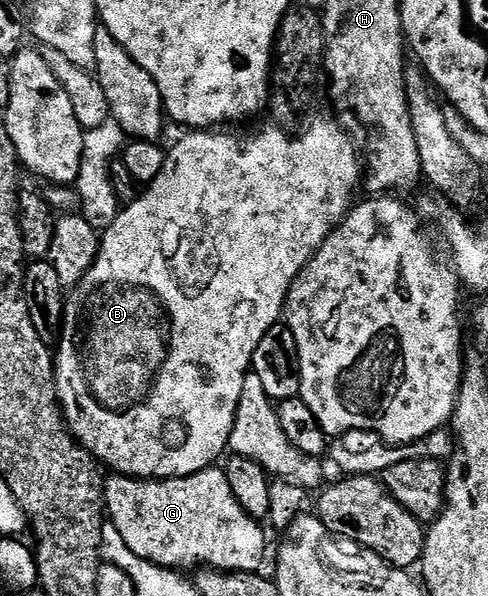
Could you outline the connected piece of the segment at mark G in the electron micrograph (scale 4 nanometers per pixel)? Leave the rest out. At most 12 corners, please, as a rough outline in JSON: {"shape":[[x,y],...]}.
{"shape":[[223,467],[109,475],[107,519],[138,558],[259,573],[261,521]]}

